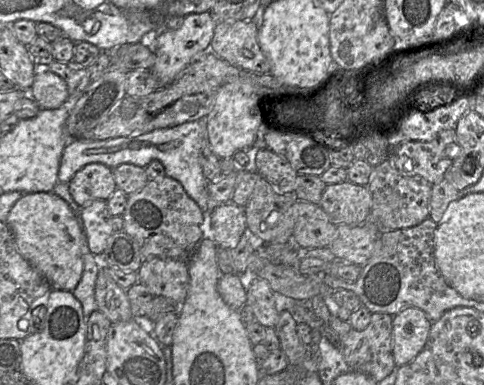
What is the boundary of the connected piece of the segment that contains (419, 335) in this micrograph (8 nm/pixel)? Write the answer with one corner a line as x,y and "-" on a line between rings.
406,307
393,316
392,355
397,367
410,363
423,350
432,323
417,307

